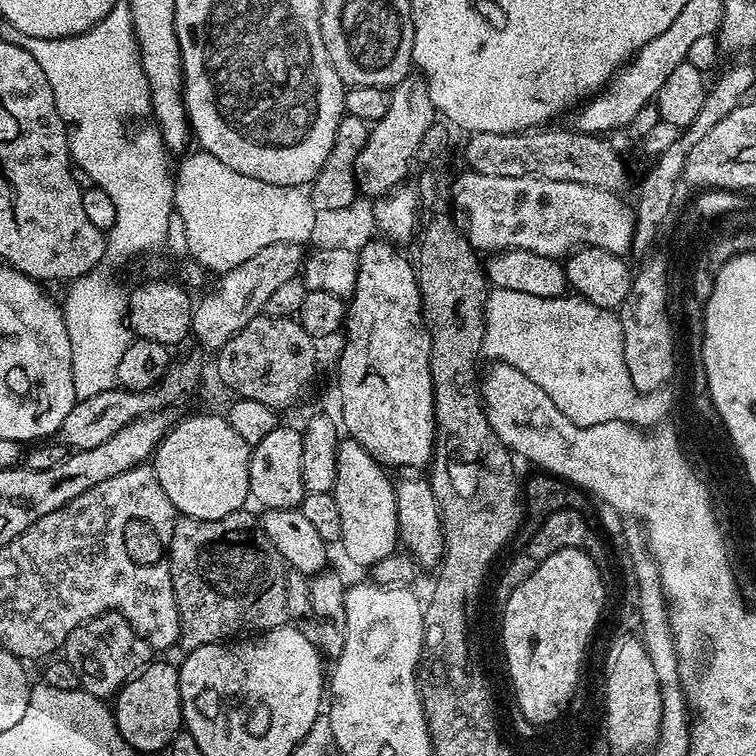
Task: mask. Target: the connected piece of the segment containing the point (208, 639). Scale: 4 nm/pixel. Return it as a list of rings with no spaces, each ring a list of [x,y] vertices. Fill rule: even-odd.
[[[241,510],[217,520],[177,519],[168,547],[168,565],[178,602],[181,649],[218,644],[241,634],[269,632],[289,623],[284,559],[270,546],[257,517],[246,513]]]

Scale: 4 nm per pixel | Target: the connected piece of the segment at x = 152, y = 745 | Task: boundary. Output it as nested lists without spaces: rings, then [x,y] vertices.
[[[153,662],[128,681],[114,697],[114,715],[122,738],[137,753],[160,752],[169,747],[182,730],[180,673],[177,665]]]

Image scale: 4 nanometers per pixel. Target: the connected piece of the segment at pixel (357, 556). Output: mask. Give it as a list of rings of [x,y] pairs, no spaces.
[[[341,439],[338,446],[338,474],[334,478],[331,493],[338,502],[338,514],[342,518],[342,538],[339,547],[364,570],[371,568],[398,548],[398,510],[393,477],[388,477],[383,464],[379,464],[358,442]]]

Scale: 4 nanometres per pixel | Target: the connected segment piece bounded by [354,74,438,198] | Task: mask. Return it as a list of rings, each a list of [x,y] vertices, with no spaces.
[[[409,74],[391,89],[391,94],[390,110],[386,110],[385,116],[377,124],[371,125],[366,146],[362,146],[362,154],[358,154],[358,162],[354,166],[357,189],[371,198],[385,196],[407,181],[404,179],[408,176],[408,167],[416,160],[418,142],[422,142],[426,130],[430,130],[430,126],[438,120],[423,75]]]

